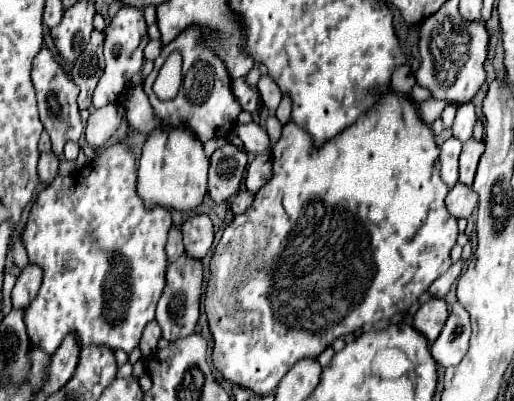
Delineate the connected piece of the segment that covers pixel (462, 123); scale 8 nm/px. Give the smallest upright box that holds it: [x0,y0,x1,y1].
[452,103,476,143]

